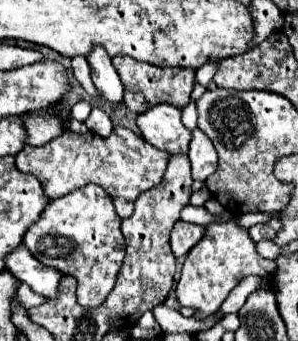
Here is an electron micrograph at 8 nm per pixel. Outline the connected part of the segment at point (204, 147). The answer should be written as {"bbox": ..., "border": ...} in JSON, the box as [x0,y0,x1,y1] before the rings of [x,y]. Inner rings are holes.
{"bbox":[188,129,218,181],"border":[[[200,129],[192,131],[188,159],[192,163],[192,179],[196,181],[206,181],[218,167],[218,155],[214,151],[214,145],[206,135],[202,135]]]}

